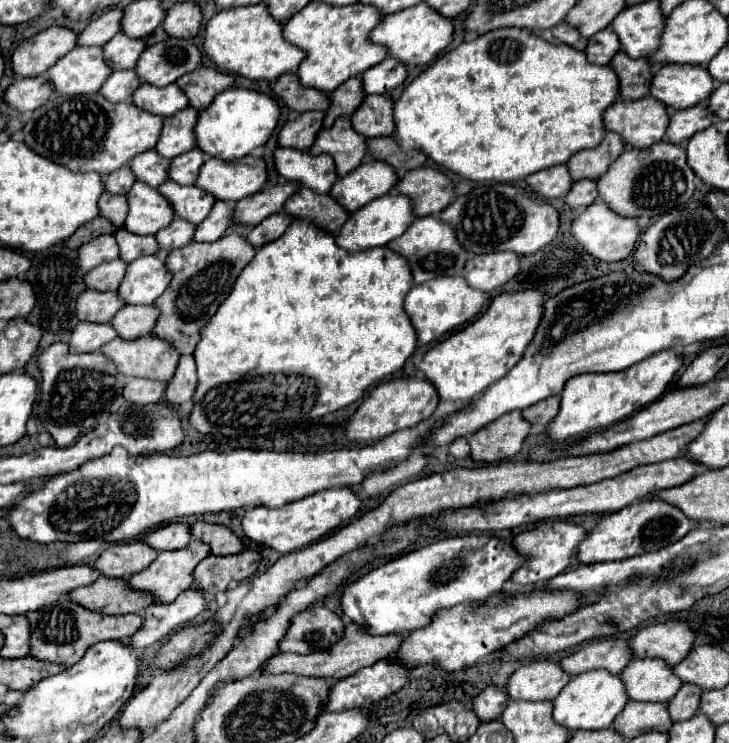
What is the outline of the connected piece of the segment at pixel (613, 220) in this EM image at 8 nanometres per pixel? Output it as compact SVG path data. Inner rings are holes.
M595 201L577 219L573 219L571 233L577 239L577 243L581 243L587 249L589 255L593 255L599 261L607 261L607 263L621 261L627 255L631 255L631 251L635 249L635 243L639 239L639 227L637 227L635 219L631 219L631 217L617 217L601 201Z

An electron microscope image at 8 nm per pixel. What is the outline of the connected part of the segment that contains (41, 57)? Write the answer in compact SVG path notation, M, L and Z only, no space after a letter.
M49 27L17 45L11 57L13 73L17 77L43 75L75 45L77 45L77 33L65 27Z

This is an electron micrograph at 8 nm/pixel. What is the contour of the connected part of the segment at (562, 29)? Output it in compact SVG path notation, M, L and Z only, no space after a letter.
M561 23L561 25L553 27L553 29L551 29L551 33L553 33L553 37L555 37L555 39L563 41L565 45L569 45L569 47L573 47L573 49L577 49L577 51L583 51L583 49L585 49L585 45L587 45L587 39L585 39L585 37L581 37L581 35L577 33L577 29L569 27L567 23Z

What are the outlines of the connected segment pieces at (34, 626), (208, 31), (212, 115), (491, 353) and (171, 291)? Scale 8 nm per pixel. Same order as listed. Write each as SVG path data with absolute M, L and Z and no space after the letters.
M69 599L31 611L27 613L27 619L31 623L31 655L43 661L53 661L63 665L77 663L85 655L85 651L99 641L109 641L109 639L125 641L143 625L143 617L137 613L103 615L103 613L85 609Z
M265 3L253 7L237 7L219 11L205 25L203 51L221 71L241 75L245 79L267 79L273 81L285 71L295 71L305 53L281 37L281 23L269 13Z
M231 87L219 93L213 99L213 103L199 113L193 135L197 139L197 147L205 155L223 161L235 161L249 155L253 149L265 145L265 141L277 127L277 119L279 119L279 105L271 97L261 95L257 91Z
M523 289L517 293L501 293L497 295L485 313L481 313L475 321L451 333L447 339L431 347L419 369L425 377L437 387L439 397L469 403L477 399L483 389L505 377L517 361L521 361L529 341L533 339L541 319L543 319L543 305L547 293L543 289Z
M229 233L213 243L191 243L181 249L173 249L165 261L173 279L165 293L153 303L153 307L159 311L153 335L167 341L179 353L193 353L195 343L199 341L199 329L229 295L241 269L253 259L253 255L253 247L245 241L245 237L237 233Z

